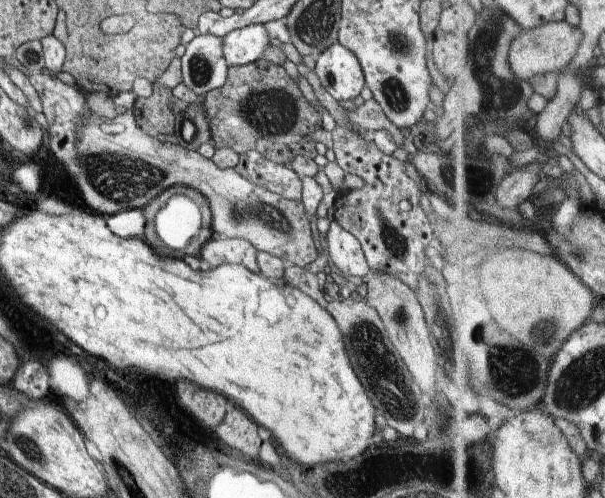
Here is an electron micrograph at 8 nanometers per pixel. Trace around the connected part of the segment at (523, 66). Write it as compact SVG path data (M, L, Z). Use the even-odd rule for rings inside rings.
M568 19L545 23L545 25L530 29L513 42L513 47L511 48L513 69L515 69L519 77L527 80L533 79L535 75L551 73L551 71L560 74L579 55L585 36L583 27L573 25Z

